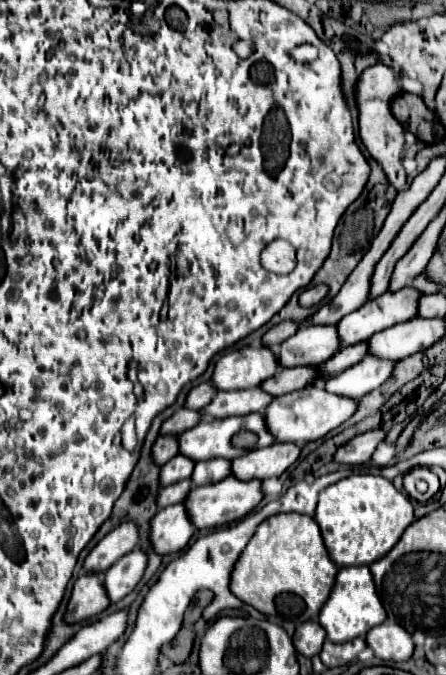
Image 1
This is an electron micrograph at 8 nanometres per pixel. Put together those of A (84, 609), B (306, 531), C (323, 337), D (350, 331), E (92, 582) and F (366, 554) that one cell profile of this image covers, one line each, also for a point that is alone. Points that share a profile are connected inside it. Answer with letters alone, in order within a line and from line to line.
A E
B
C
D
F

